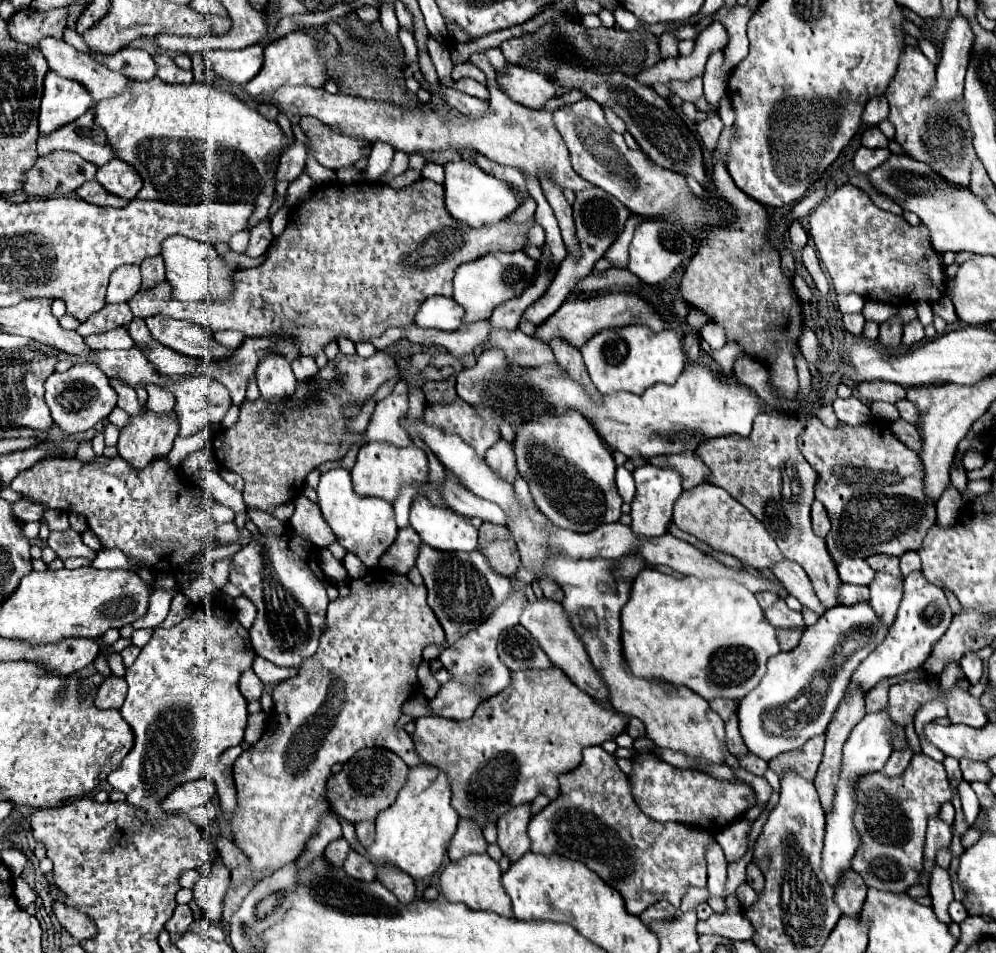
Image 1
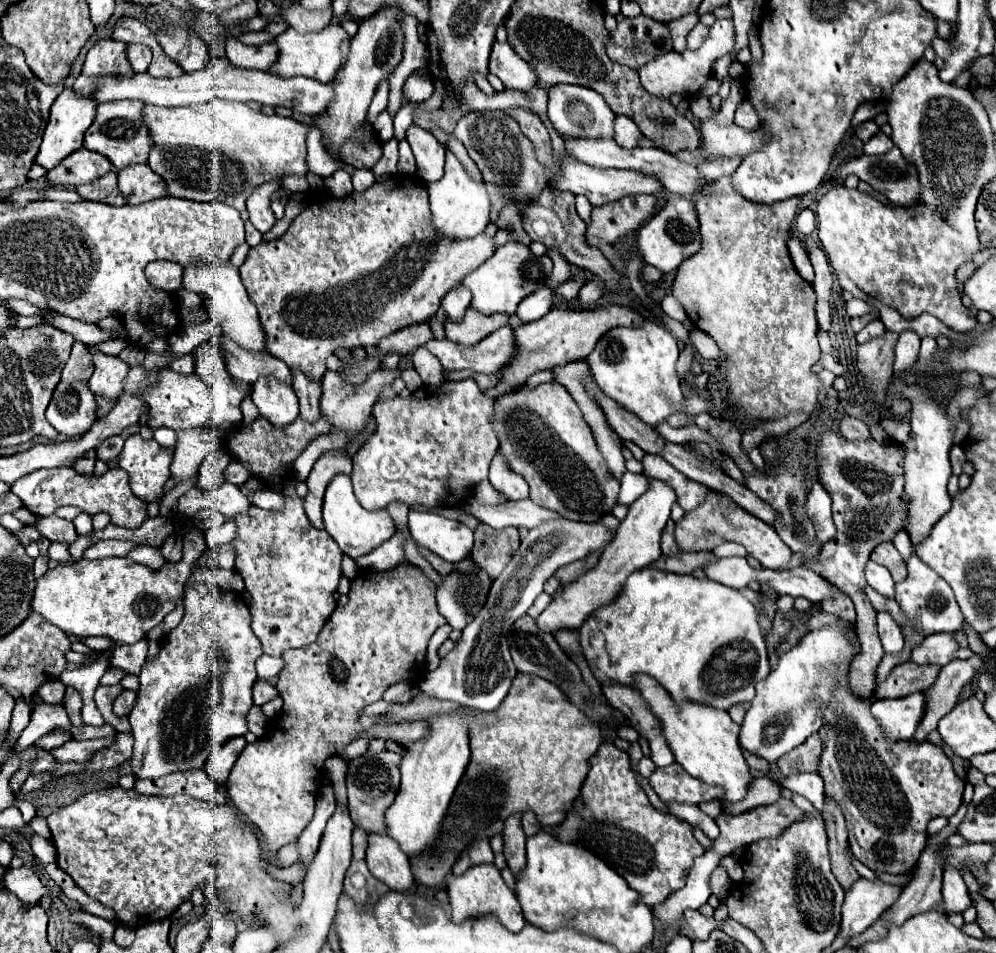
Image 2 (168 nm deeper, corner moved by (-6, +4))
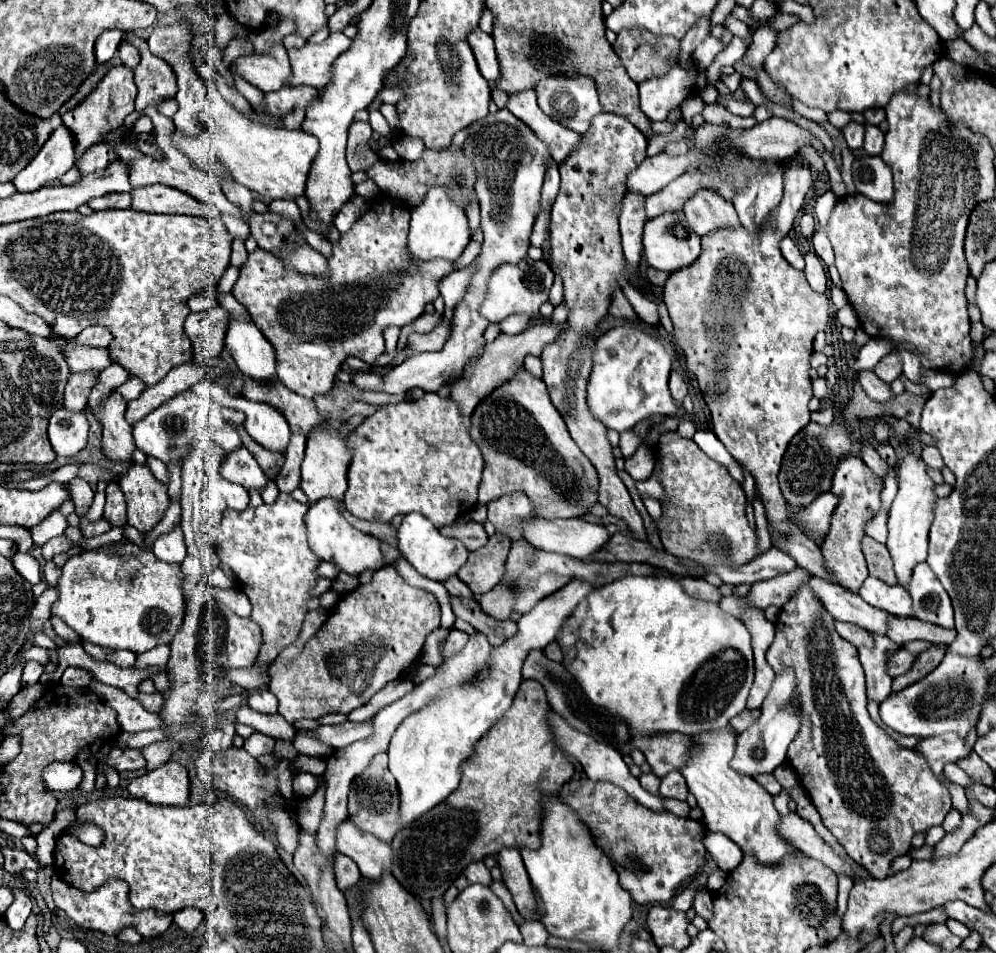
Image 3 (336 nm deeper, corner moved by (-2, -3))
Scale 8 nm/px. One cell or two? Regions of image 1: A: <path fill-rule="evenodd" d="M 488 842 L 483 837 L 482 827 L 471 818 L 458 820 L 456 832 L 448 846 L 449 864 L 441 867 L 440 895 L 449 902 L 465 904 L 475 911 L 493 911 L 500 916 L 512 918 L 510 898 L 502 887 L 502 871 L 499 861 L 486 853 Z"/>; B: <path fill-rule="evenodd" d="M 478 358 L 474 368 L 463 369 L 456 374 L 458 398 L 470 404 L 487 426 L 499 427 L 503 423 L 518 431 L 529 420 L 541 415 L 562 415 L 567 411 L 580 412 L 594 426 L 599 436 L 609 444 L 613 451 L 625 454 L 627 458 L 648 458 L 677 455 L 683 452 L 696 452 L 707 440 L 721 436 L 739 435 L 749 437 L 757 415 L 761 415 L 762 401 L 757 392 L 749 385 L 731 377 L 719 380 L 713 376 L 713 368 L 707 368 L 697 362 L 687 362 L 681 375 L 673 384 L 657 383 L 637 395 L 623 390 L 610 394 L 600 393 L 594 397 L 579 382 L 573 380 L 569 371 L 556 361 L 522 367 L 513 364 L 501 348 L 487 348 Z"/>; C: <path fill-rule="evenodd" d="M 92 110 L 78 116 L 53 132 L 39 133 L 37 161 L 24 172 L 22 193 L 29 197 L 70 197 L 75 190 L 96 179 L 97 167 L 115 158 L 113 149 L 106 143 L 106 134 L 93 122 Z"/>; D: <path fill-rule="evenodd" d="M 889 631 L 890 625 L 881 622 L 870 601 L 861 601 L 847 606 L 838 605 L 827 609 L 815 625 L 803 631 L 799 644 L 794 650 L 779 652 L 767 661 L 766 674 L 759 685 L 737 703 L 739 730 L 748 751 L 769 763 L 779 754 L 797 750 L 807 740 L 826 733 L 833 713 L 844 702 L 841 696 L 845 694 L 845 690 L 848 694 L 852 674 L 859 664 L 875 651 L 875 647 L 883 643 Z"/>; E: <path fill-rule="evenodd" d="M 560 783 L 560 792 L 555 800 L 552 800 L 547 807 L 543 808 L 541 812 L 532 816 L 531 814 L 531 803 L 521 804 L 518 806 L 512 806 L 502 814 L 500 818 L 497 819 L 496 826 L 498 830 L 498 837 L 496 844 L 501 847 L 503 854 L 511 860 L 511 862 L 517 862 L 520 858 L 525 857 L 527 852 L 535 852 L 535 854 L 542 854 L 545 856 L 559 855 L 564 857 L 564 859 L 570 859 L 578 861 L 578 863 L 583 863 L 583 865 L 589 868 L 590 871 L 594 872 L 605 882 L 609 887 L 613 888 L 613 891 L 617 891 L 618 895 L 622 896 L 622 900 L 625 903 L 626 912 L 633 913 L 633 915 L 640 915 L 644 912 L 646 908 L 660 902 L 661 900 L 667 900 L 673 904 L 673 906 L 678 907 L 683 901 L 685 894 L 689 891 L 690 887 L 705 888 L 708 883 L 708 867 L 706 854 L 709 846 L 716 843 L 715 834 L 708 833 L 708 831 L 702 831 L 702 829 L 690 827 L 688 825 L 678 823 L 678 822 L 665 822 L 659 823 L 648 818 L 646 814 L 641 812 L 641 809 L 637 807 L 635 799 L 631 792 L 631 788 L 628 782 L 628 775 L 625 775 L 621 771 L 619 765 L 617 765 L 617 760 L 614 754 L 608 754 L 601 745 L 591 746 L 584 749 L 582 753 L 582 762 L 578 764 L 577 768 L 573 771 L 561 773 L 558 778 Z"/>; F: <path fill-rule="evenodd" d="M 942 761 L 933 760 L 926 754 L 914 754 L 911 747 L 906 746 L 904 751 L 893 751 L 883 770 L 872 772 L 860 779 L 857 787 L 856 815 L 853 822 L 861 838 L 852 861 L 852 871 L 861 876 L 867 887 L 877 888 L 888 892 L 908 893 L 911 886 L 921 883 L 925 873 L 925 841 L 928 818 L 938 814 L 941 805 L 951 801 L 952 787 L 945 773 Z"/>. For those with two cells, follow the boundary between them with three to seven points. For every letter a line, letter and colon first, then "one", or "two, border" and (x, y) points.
A: two, border (485, 853), (468, 853), (451, 861)
B: one
C: two, border (38, 156), (60, 149), (74, 151), (97, 166)
D: one
E: two, border (532, 816), (528, 821), (527, 827), (527, 835), (531, 842), (530, 850)
F: two, border (914, 754), (906, 768), (897, 776), (888, 777), (879, 771)

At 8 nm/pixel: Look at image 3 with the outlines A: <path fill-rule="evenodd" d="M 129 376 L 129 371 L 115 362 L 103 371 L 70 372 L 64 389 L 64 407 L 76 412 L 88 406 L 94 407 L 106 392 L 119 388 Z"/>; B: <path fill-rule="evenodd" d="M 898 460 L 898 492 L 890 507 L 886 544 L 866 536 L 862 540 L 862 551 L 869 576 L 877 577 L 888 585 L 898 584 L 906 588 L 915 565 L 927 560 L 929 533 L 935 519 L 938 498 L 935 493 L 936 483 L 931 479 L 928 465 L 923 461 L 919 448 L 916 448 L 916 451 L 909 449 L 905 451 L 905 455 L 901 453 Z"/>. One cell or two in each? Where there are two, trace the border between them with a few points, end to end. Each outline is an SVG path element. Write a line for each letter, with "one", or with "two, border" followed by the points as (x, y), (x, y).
A: two, border (100, 371), (97, 381), (88, 395), (88, 405)
B: two, border (886, 544), (885, 546), (890, 555), (898, 583)

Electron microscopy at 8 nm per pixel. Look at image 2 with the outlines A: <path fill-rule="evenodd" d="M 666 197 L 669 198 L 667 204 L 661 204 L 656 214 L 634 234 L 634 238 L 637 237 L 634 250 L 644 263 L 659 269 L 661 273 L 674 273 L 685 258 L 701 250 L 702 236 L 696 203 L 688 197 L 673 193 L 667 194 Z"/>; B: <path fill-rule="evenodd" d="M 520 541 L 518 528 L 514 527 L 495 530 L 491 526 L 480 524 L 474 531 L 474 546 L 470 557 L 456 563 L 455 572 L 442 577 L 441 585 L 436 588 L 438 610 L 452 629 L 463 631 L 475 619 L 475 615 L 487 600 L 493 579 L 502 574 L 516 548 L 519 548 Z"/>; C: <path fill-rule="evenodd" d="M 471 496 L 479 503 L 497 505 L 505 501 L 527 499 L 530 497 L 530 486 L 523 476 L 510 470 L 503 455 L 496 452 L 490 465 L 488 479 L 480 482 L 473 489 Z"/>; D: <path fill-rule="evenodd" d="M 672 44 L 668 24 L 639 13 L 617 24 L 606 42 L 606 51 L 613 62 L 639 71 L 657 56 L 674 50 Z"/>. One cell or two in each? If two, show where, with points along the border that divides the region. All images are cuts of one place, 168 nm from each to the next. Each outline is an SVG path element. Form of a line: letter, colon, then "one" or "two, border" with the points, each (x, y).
A: one
B: two, border (470, 556), (470, 559), (492, 579)
C: two, border (488, 479), (487, 481), (490, 485), (507, 500)
D: one

